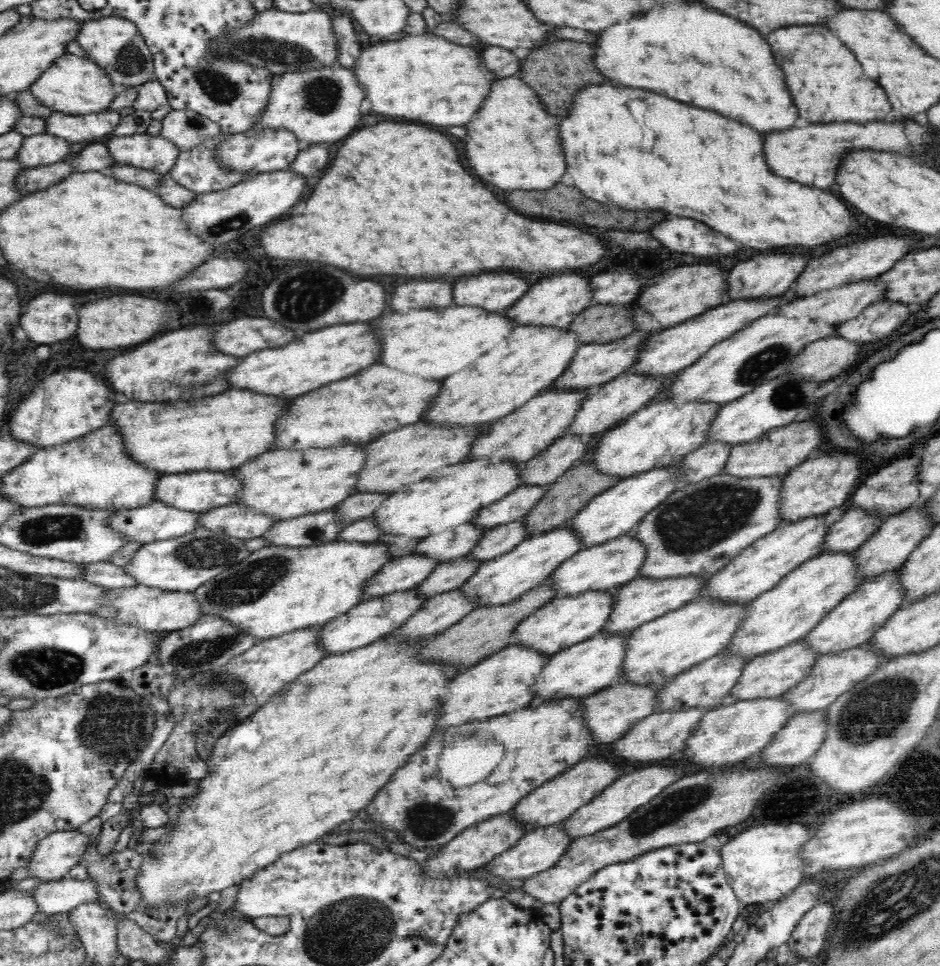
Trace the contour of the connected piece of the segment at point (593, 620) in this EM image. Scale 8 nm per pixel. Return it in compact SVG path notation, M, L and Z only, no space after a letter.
M586 591L575 597L554 596L532 614L524 616L510 632L509 644L518 645L545 658L592 638L604 626L612 608L612 592Z

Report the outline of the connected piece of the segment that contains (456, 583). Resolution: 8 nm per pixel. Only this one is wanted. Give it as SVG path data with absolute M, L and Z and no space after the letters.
M466 557L438 563L430 572L428 578L422 580L418 586L414 586L411 591L416 593L420 602L424 602L433 596L456 590L468 580L468 576L472 576L477 565Z

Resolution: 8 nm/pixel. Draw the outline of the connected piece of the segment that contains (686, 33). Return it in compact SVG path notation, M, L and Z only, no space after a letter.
M672 4L666 10L652 10L640 16L640 24L634 22L608 28L606 42L598 42L595 60L600 72L612 78L614 86L644 86L644 90L652 90L672 100L714 110L730 120L748 124L756 132L788 130L798 122L798 108L786 86L784 70L774 60L770 44L754 28L716 10Z

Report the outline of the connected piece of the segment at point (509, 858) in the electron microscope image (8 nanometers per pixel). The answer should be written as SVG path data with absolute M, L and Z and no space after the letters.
M560 825L540 828L534 830L532 833L522 835L516 840L516 844L512 844L510 848L506 848L506 850L498 854L494 860L490 860L488 864L485 864L482 869L488 872L488 874L492 874L494 878L503 880L504 884L509 880L518 880L518 878L526 879L552 868L552 866L556 864L556 861L560 860L562 852L566 850L566 846L568 846L569 843L568 837L564 835Z

